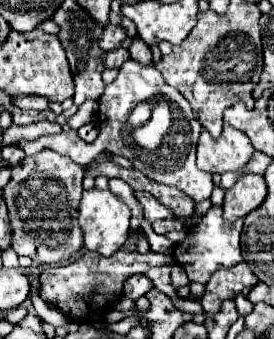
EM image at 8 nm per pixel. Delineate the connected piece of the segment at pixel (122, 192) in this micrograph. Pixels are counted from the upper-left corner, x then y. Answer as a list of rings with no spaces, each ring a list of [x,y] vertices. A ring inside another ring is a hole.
[[[112,178],[108,182],[108,190],[112,190],[112,194],[116,194],[132,212],[132,230],[138,232],[140,230],[140,222],[142,222],[142,210],[140,210],[140,202],[136,202],[134,198],[134,190],[120,178]]]

